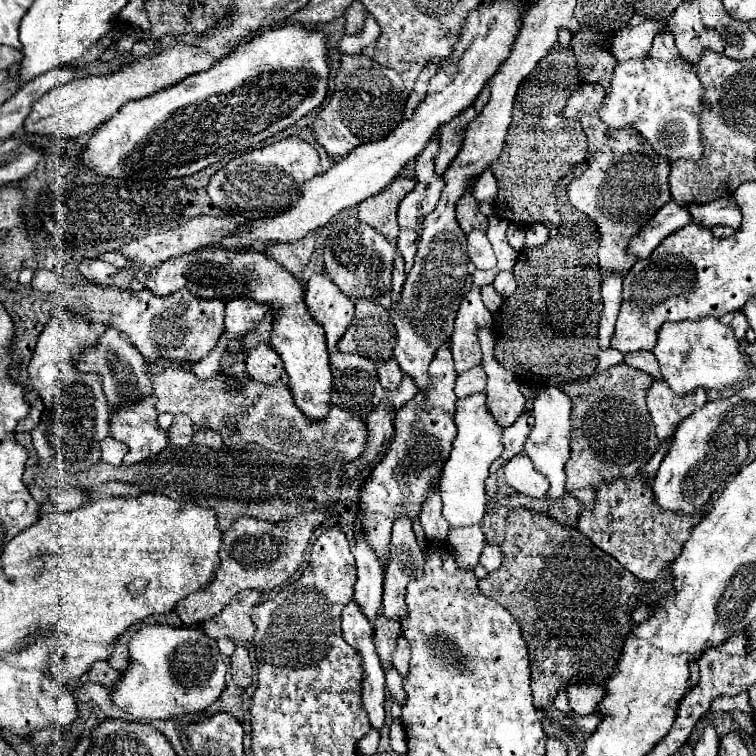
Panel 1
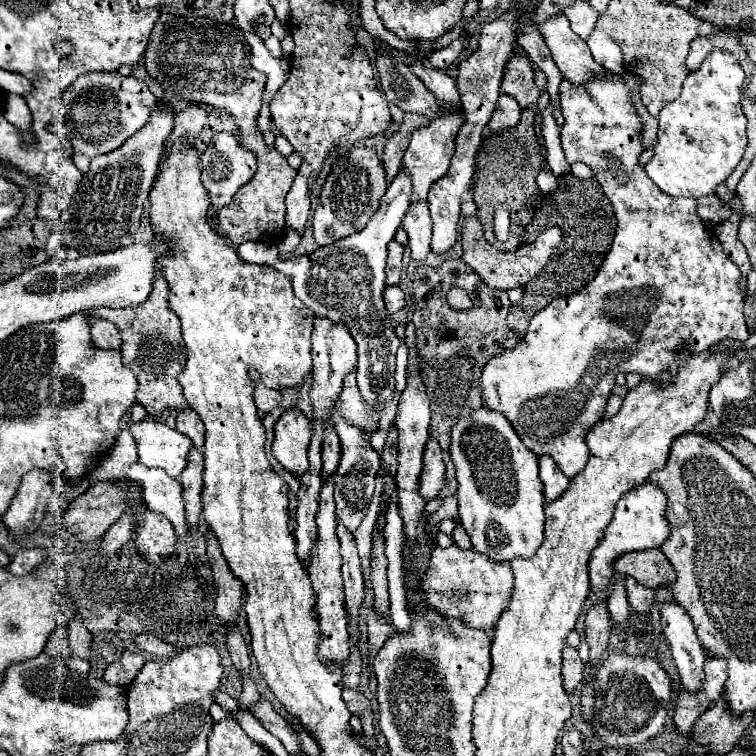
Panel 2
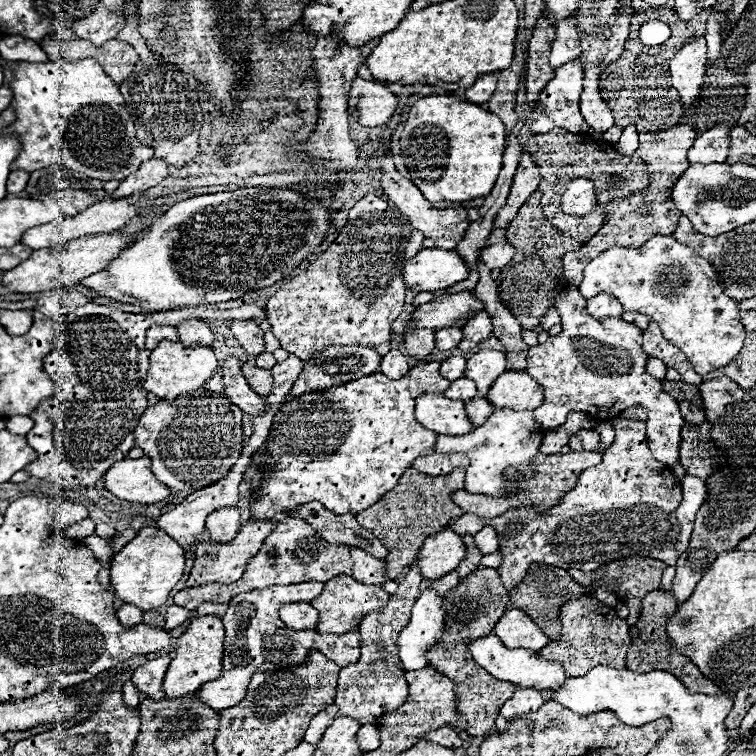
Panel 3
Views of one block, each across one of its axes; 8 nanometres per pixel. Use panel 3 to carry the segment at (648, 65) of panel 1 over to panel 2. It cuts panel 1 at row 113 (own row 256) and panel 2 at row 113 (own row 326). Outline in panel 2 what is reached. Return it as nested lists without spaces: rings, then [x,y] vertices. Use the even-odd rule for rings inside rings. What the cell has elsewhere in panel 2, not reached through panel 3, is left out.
[[[714,50],[702,64],[698,72],[690,72],[680,98],[666,104],[660,110],[658,144],[654,148],[652,160],[644,166],[650,180],[672,198],[700,198],[708,196],[722,184],[736,164],[742,160],[746,150],[746,116],[740,106],[740,88],[744,82],[744,70],[730,52]]]

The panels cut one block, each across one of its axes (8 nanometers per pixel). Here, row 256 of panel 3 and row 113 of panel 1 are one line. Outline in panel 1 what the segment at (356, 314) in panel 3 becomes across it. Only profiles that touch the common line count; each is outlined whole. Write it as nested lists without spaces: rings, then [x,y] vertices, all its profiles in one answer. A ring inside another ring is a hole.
[[[364,54],[348,56],[340,60],[340,68],[334,76],[334,86],[330,102],[320,110],[318,118],[312,122],[314,140],[326,150],[332,158],[342,158],[348,150],[380,140],[400,124],[404,118],[404,104],[408,100],[408,90],[402,84],[402,78],[394,70],[374,70],[376,62]]]

